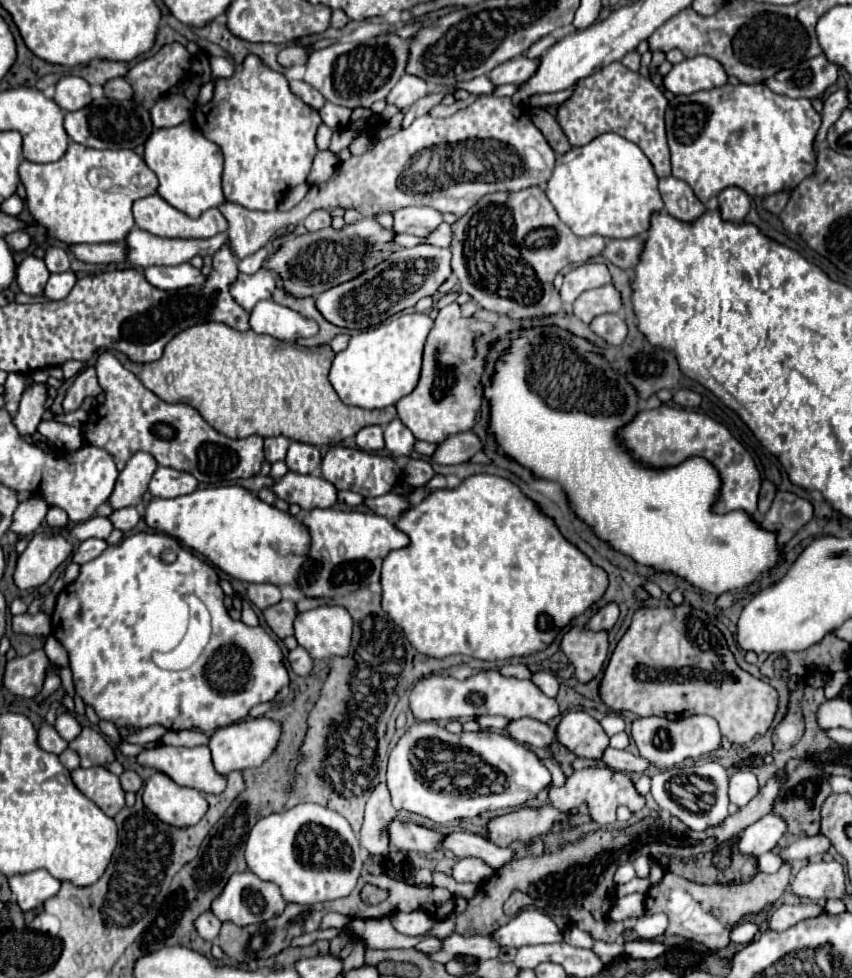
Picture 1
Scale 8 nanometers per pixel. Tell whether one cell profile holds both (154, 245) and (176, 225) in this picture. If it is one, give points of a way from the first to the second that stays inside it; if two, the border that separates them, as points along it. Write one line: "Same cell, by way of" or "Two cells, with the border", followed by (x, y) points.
Two cells, with the border (135, 227), (150, 232), (154, 236), (171, 239), (206, 239), (221, 233), (227, 233)

